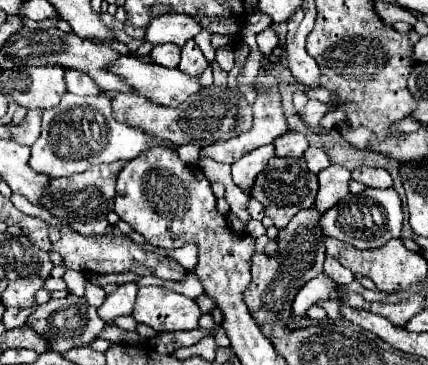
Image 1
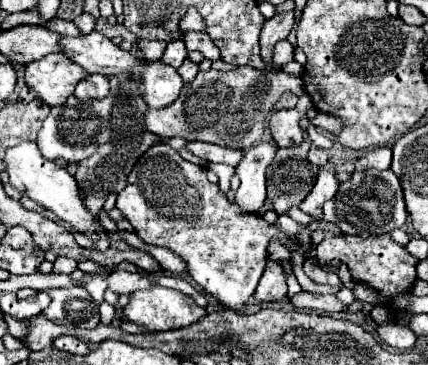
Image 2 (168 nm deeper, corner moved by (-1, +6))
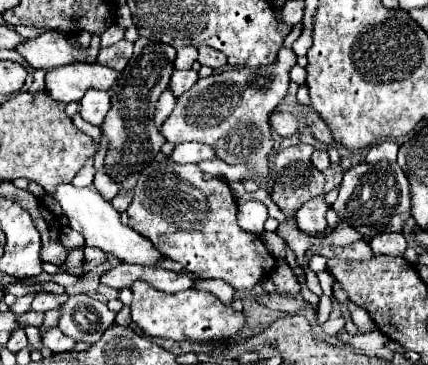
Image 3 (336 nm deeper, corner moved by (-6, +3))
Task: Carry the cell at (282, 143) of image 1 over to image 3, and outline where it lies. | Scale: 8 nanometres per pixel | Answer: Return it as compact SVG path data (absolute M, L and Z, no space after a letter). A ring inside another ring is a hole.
M275 108L275 110L271 112L269 124L271 124L271 128L273 128L279 136L283 136L283 138L289 138L289 136L293 136L293 134L299 130L297 118L295 118L293 114L289 114L287 110L281 110L281 108Z

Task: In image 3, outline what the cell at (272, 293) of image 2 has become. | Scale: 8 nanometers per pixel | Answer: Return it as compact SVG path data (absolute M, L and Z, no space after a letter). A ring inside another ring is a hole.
M283 260L275 264L275 272L271 272L271 278L273 278L279 294L297 296L299 290L301 290L301 286L299 286L299 282L297 282L291 266L287 262L283 262Z

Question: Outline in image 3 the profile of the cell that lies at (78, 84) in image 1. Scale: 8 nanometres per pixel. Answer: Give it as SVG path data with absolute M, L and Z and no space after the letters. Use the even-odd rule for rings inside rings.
M89 90L81 100L81 116L93 126L101 126L109 112L109 94L101 90Z

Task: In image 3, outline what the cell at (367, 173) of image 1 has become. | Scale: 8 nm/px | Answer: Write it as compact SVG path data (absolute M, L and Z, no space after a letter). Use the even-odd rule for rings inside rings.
M383 140L383 142L377 142L369 148L365 160L367 160L367 164L377 164L381 160L395 162L397 160L397 150L399 150L399 144L395 140Z

